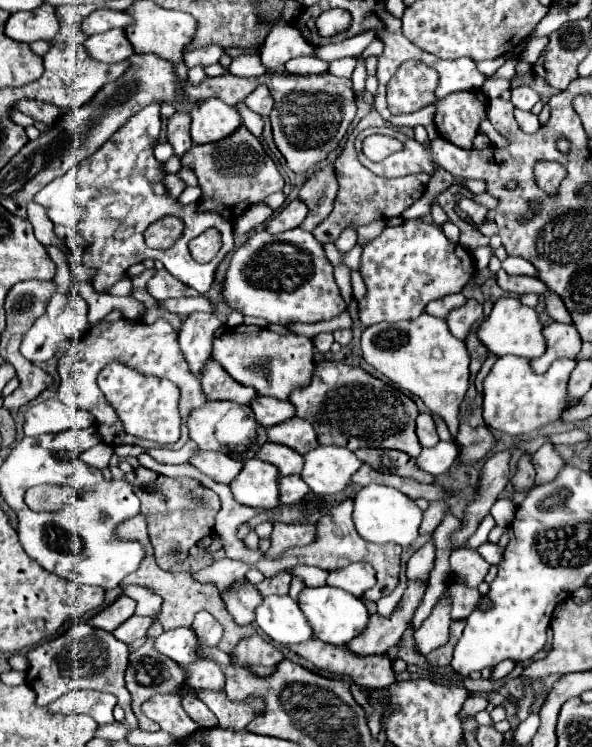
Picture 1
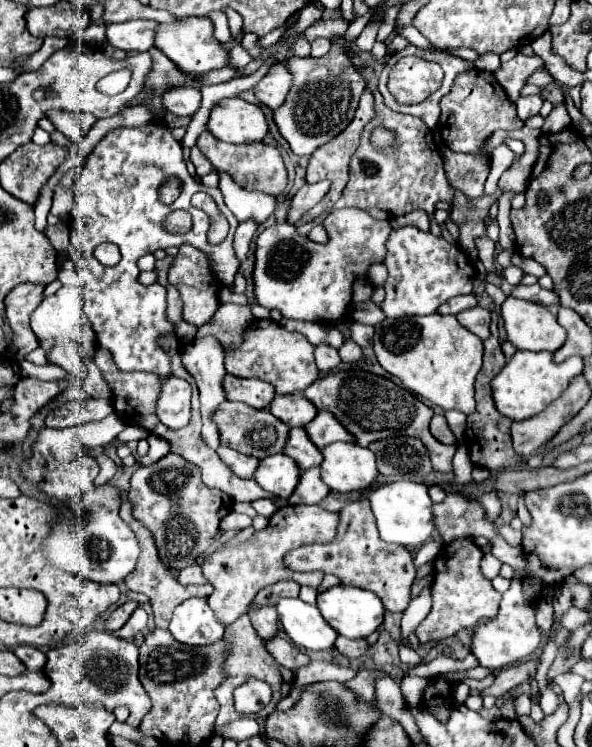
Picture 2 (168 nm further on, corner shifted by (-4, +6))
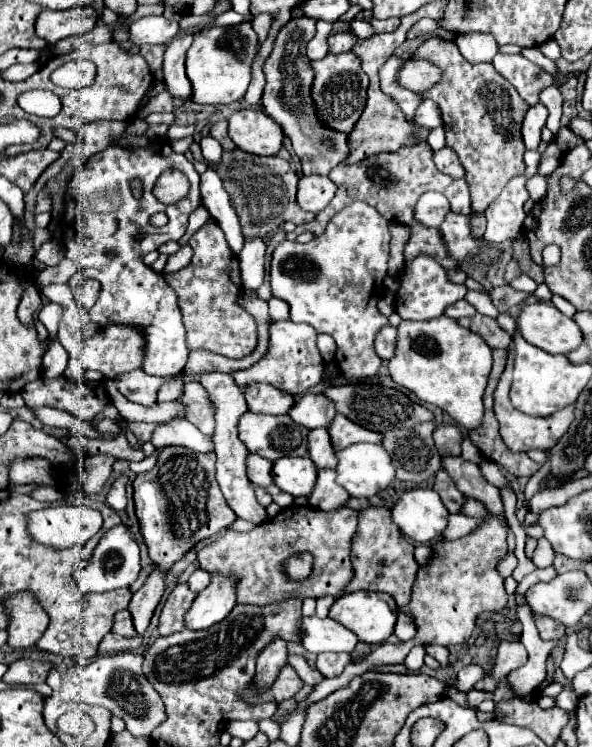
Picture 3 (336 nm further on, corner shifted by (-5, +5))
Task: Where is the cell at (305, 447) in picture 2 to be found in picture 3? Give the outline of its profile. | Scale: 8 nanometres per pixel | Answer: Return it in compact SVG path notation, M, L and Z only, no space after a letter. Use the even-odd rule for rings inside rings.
M313 429L309 431L309 457L319 469L335 469L337 467L337 453L331 445L331 437L327 429Z

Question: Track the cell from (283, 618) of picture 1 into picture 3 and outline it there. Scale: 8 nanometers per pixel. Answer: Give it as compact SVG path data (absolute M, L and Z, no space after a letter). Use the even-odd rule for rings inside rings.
M311 617L311 619L303 619L303 645L309 653L353 653L359 639L353 635L353 631L345 629L343 625L339 625L333 619L319 619L319 617Z

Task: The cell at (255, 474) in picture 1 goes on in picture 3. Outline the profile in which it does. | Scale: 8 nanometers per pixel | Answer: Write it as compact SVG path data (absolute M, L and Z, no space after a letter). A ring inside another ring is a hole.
M283 457L273 465L275 485L293 497L309 495L317 481L317 467L309 457Z

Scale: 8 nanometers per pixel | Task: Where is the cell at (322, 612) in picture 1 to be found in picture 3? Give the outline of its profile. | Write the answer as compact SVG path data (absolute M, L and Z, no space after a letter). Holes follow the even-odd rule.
M369 591L345 593L339 599L335 599L335 603L329 611L329 617L335 619L337 623L341 623L343 627L351 629L363 643L379 645L379 643L385 643L387 637L395 629L397 605L395 605L395 599L391 599L391 595L387 595L387 593L369 593Z

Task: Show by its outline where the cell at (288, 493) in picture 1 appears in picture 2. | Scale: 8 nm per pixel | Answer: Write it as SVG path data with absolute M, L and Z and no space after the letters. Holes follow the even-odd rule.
M320 468L304 470L294 494L288 498L290 504L318 504L330 492L328 486L320 480Z

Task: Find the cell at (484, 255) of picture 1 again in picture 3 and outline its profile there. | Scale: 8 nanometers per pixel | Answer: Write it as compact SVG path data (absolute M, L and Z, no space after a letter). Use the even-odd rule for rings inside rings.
M533 105L523 121L523 141L527 149L537 149L541 143L541 129L547 121L547 109L545 105Z

